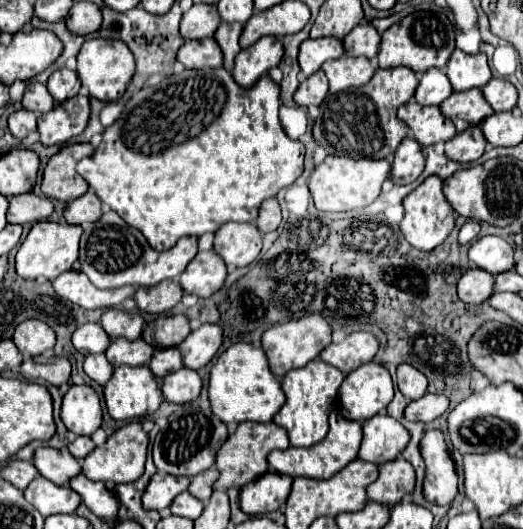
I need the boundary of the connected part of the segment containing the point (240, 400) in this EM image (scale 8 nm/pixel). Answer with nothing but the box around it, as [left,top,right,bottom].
[209,343,285,425]

